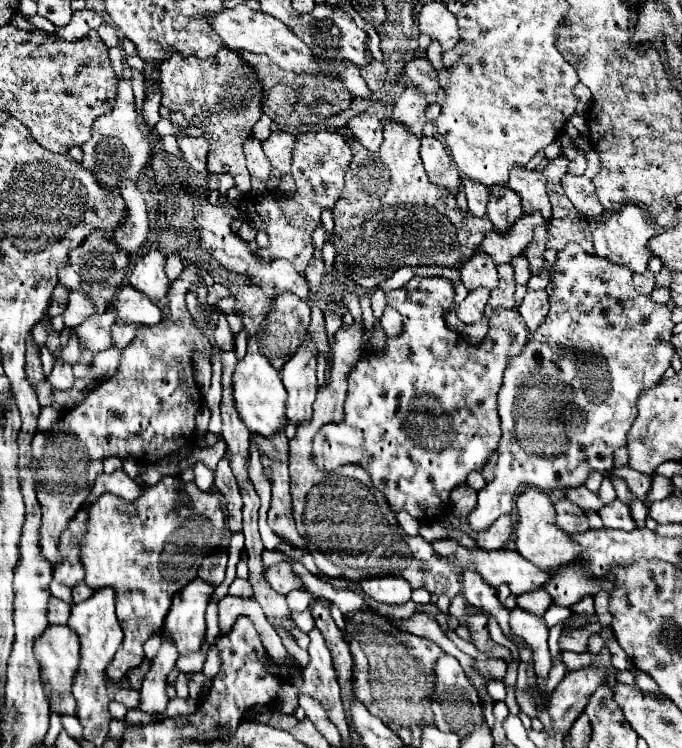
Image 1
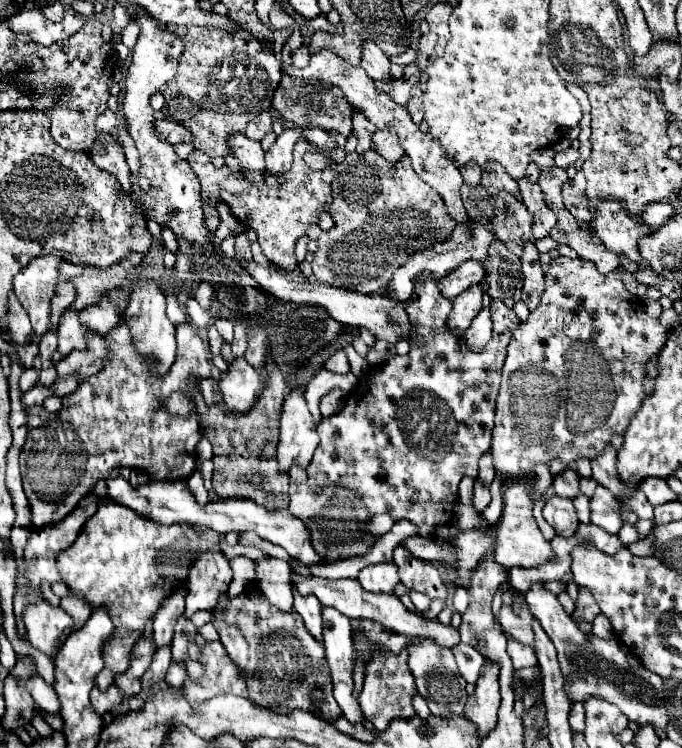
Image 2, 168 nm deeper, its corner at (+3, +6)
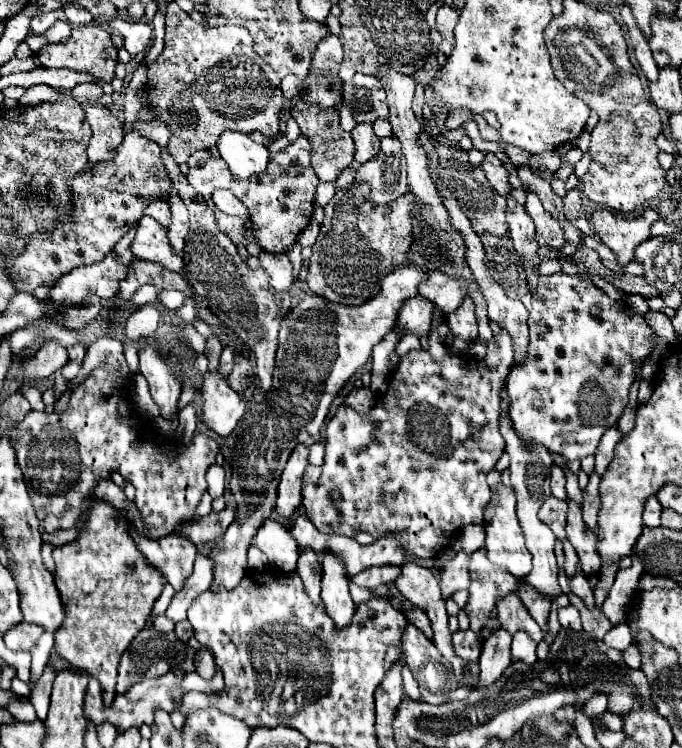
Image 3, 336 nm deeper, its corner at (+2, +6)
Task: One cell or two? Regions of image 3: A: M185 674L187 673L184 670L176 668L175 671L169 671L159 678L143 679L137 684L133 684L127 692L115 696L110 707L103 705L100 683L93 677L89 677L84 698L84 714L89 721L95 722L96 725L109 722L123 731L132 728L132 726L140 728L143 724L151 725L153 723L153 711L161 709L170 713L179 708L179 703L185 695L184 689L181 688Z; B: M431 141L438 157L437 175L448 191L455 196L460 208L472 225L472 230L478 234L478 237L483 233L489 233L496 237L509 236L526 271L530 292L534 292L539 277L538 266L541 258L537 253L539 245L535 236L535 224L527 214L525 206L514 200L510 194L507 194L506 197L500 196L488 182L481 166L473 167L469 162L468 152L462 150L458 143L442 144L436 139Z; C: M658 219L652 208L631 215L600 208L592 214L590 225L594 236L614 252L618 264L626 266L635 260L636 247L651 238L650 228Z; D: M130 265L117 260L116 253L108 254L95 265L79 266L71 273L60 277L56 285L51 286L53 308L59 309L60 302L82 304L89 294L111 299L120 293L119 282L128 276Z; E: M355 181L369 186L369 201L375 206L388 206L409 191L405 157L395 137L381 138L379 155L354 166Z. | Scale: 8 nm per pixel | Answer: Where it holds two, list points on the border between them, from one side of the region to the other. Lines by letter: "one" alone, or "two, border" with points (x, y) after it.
A: one
B: two, border (507, 196), (505, 222), (508, 228), (508, 235)
C: one
D: one
E: one

